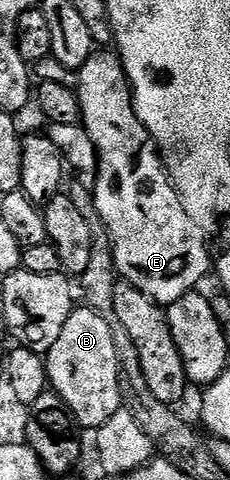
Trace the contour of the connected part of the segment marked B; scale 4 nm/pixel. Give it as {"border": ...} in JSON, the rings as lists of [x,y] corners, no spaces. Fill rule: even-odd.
{"border":[[[77,306],[70,313],[58,341],[46,352],[46,362],[51,390],[64,398],[77,424],[81,428],[99,429],[122,407],[126,387],[122,382],[121,348],[116,345],[113,324],[108,324],[95,306],[87,306]]]}

